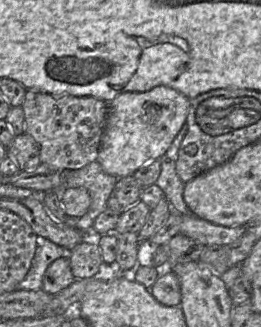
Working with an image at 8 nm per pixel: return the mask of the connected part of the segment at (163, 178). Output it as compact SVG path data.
M185 122L166 153L158 159L161 164L161 172L155 183L155 185L159 186L164 192L164 196L170 203L172 210L181 215L190 214L190 210L183 200L185 183L176 173L178 152L187 130L188 125Z

